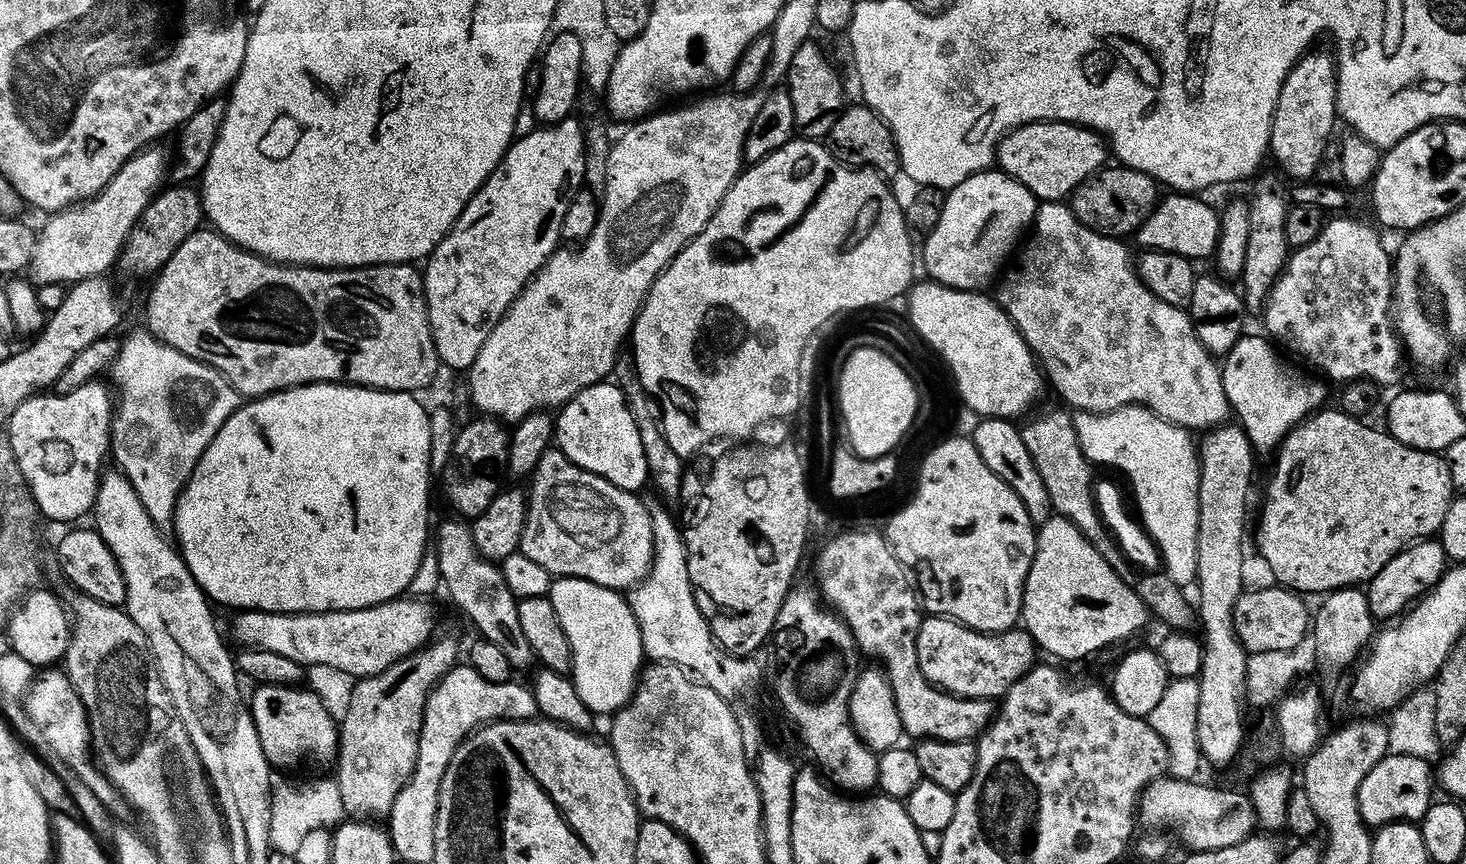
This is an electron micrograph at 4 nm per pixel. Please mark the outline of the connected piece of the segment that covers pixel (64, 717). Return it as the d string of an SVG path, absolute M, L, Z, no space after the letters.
M56 670L41 671L33 679L32 687L22 700L26 714L30 714L30 718L34 718L34 726L42 730L45 745L54 754L58 754L58 758L62 758L62 762L66 762L66 766L74 770L74 774L78 774L78 778L82 778L82 782L86 782L86 786L94 790L94 794L98 794L103 804L115 806L116 803L121 803L122 797L94 759L92 731L88 725L88 715L82 706L82 698L78 698L78 690L74 690L67 672L52 671Z

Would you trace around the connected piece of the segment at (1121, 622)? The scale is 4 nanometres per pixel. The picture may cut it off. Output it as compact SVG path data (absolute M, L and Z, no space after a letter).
M1055 514L1039 525L1036 533L1036 553L1030 566L1030 574L1024 583L1024 607L1022 627L1029 632L1041 653L1049 652L1057 661L1080 660L1092 656L1127 636L1132 636L1144 623L1150 620L1150 613L1142 598L1132 589L1125 577L1119 576L1102 554L1064 516Z

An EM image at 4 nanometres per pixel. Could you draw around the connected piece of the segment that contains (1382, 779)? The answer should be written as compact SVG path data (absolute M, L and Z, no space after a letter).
M1389 752L1362 778L1362 786L1358 786L1356 805L1360 819L1372 830L1399 820L1419 822L1434 803L1432 784L1434 788L1434 768L1427 759Z

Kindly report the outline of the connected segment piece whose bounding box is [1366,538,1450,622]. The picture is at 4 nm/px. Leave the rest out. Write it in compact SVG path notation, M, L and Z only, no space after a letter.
M1425 538L1415 541L1407 548L1401 548L1374 578L1366 585L1368 601L1373 617L1380 622L1388 622L1399 617L1409 606L1416 603L1426 592L1432 591L1433 586L1444 577L1450 561L1440 545L1439 539Z

